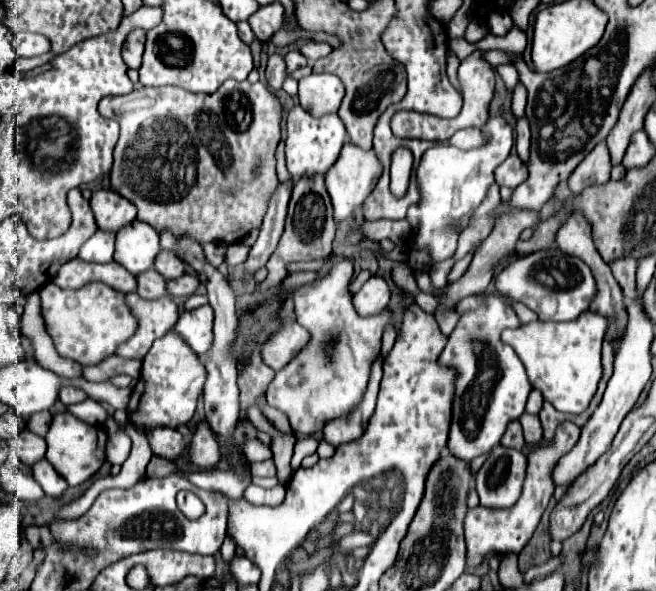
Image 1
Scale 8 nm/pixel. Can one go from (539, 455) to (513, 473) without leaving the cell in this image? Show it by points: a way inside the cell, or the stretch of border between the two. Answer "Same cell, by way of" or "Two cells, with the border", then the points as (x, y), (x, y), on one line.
Two cells, with the border (480, 504), (488, 508), (510, 508), (510, 506), (516, 504), (521, 496), (526, 477), (526, 452)

